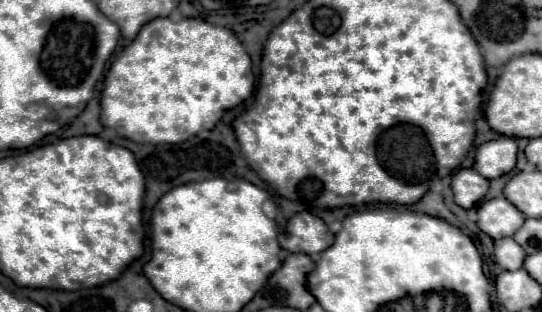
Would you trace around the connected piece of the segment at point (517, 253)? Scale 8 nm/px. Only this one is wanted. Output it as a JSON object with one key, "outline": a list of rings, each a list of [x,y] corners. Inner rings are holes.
{"outline":[[[513,238],[497,240],[493,254],[495,254],[495,262],[503,270],[519,270],[523,266],[523,260],[525,260],[523,248]]]}

